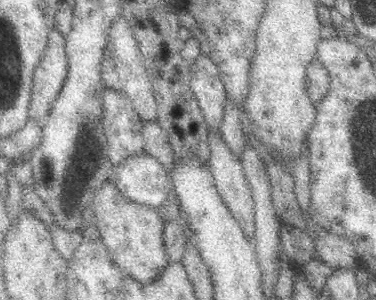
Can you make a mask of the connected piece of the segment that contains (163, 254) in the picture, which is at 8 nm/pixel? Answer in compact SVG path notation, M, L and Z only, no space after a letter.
M108 178L100 190L93 196L89 208L94 215L92 223L97 228L98 234L100 234L102 247L110 254L113 262L120 267L124 276L134 277L140 283L146 284L161 274L167 260L181 260L181 256L184 254L184 242L186 240L184 239L184 233L178 221L163 222L156 209L145 208L129 200L120 193L115 180L112 180L112 178Z

